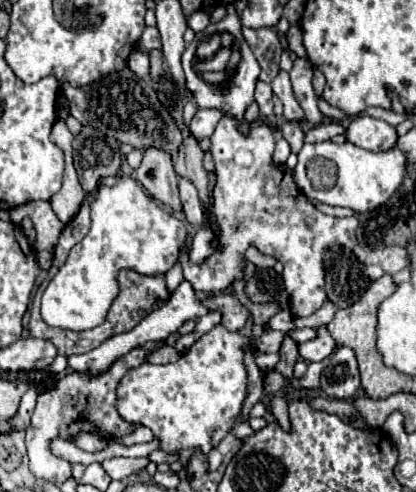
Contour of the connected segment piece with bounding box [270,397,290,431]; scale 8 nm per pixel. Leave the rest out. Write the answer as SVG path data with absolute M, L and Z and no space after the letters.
M278 397L270 403L270 411L272 411L272 415L278 419L278 423L280 423L280 427L282 429L286 429L286 431L290 431L290 421L288 421L288 405L286 405L286 401L278 401Z

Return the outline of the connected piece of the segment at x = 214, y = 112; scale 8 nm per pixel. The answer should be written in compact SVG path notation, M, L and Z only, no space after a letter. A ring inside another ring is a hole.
M198 109L192 123L190 123L190 131L192 135L200 141L204 137L210 137L220 121L222 113L218 109Z

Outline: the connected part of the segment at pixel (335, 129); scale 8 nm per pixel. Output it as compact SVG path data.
M322 123L322 125L318 125L318 127L314 127L306 133L306 141L308 143L320 143L320 141L328 141L328 139L332 139L336 135L342 135L342 133L346 133L344 125L340 125L340 123Z

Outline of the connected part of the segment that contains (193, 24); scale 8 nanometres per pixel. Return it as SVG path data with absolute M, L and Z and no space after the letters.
M198 11L198 13L192 13L190 17L188 17L188 27L192 29L192 31L204 31L206 27L208 27L208 13L204 13L204 11Z

